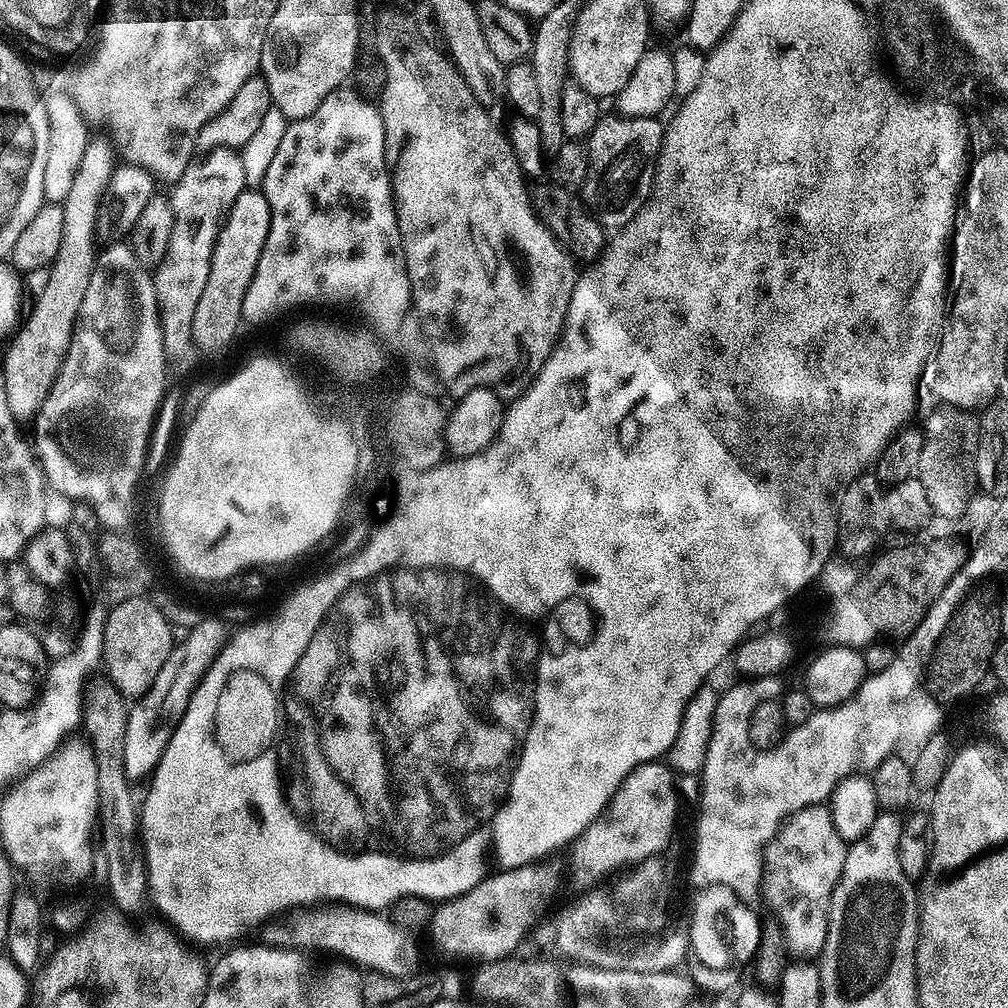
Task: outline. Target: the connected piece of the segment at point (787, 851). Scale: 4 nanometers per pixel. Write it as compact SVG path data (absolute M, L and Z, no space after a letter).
M815 804L809 808L798 810L793 816L781 824L779 830L776 831L776 836L764 848L764 877L760 883L763 903L768 904L771 915L780 923L780 927L784 930L784 937L788 943L788 951L796 958L816 958L824 949L826 942L826 934L828 933L828 907L832 901L832 891L838 882L838 878L842 874L842 866L846 866L846 854L848 853L848 844L842 838L842 834L838 834L838 830L834 830L834 822L832 821L832 809L824 804Z

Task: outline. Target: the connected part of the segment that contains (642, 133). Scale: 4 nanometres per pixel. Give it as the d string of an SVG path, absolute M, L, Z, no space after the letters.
M619 114L601 115L594 130L586 137L588 169L582 199L589 212L606 230L619 230L642 210L652 195L656 160L664 141L663 123L654 116L630 118Z

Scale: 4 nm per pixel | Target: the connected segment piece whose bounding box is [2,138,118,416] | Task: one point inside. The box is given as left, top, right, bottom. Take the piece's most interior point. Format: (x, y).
(34, 359)

